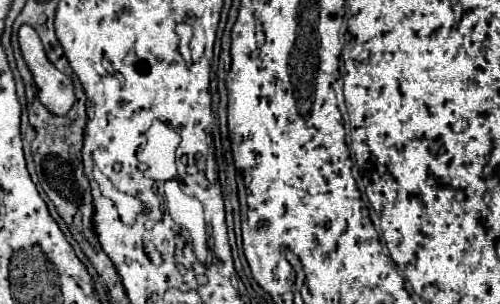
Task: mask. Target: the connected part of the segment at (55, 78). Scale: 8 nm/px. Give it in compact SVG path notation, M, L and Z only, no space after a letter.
M23 25L19 29L19 45L23 51L23 57L33 73L37 95L41 103L53 111L55 115L65 115L73 105L73 85L67 75L57 71L43 51L43 45L29 25Z

